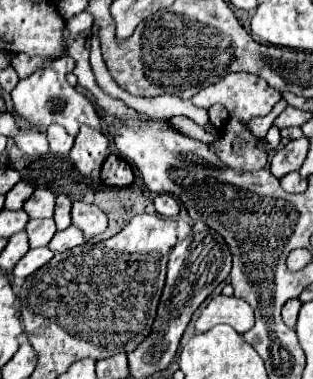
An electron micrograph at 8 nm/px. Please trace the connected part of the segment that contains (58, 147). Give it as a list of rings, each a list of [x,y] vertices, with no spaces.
[[[49,125],[47,127],[47,139],[49,139],[49,149],[57,155],[69,155],[73,147],[73,137],[61,127],[61,125]]]

